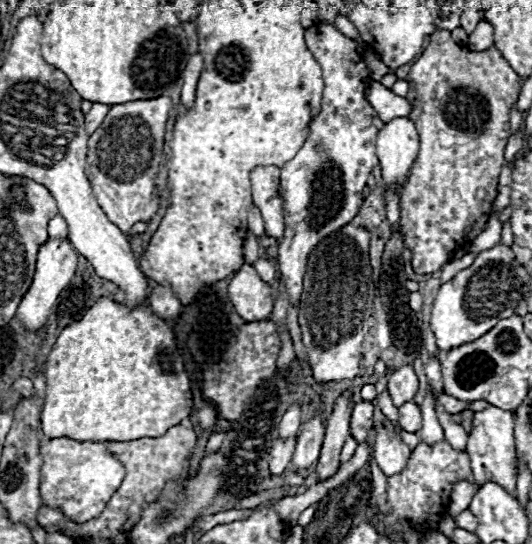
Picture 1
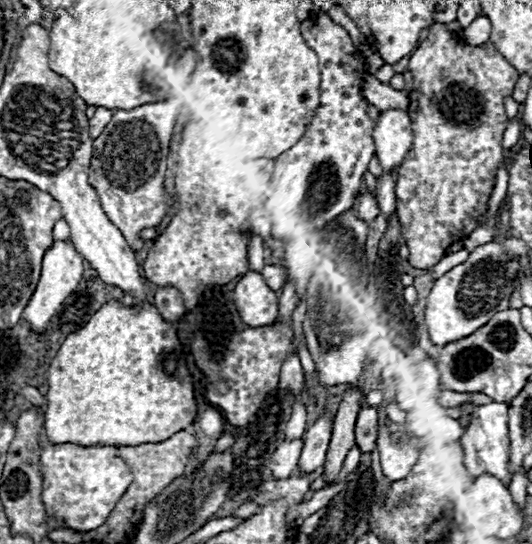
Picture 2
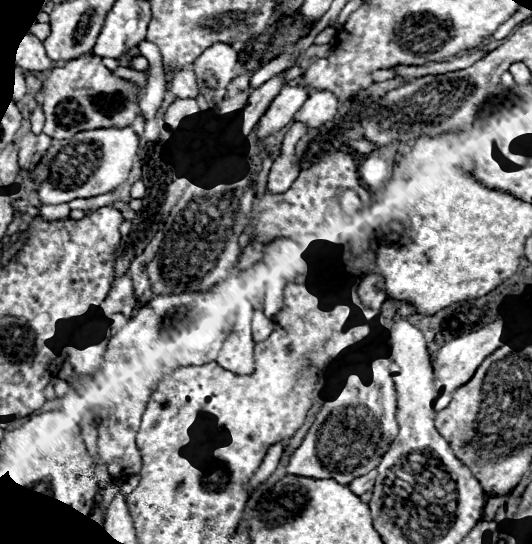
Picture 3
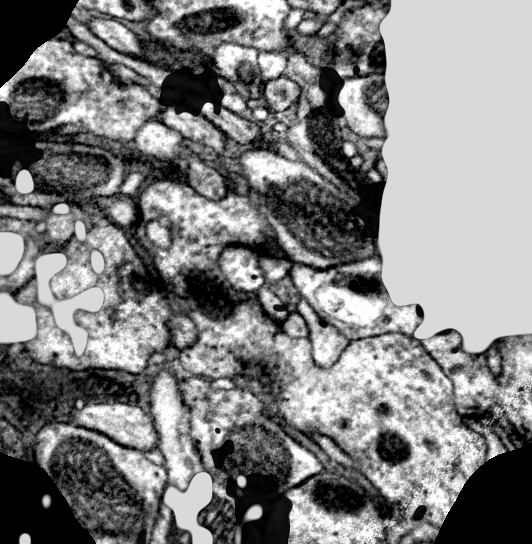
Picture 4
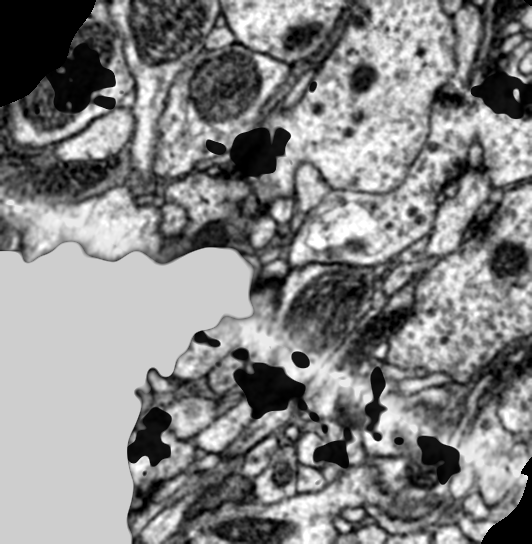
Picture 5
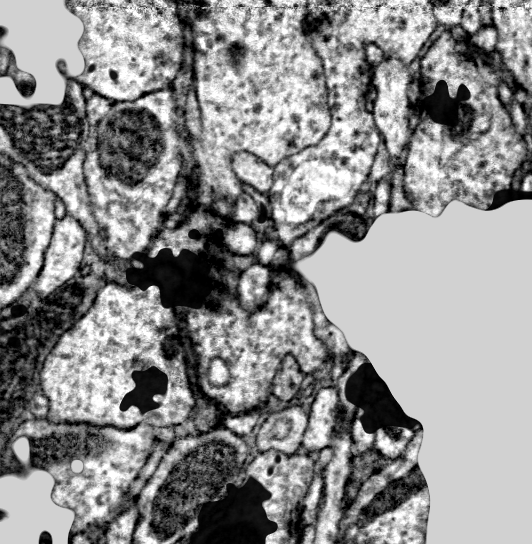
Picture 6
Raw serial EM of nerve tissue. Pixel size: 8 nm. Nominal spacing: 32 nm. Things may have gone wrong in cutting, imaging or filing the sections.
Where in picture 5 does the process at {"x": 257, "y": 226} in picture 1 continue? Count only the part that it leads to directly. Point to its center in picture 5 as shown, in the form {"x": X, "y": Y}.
{"x": 281, "y": 210}

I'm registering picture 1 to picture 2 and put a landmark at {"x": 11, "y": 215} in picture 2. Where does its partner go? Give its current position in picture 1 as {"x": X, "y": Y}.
{"x": 7, "y": 208}

